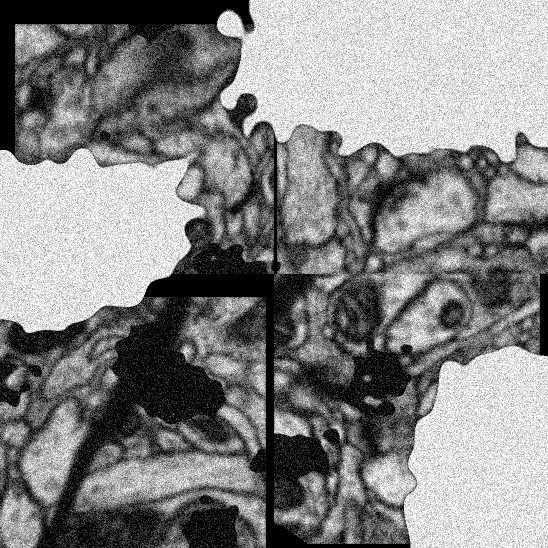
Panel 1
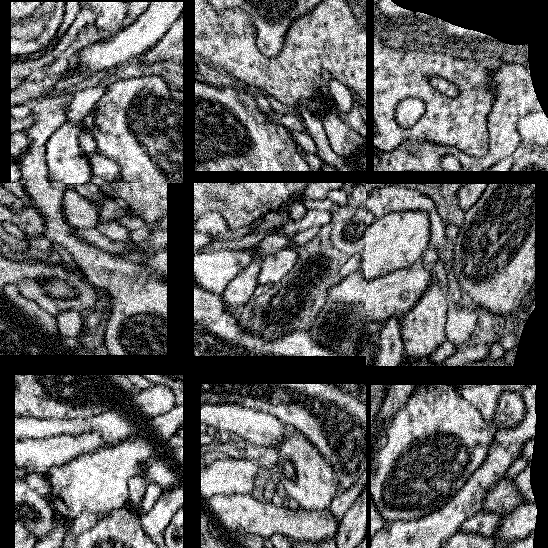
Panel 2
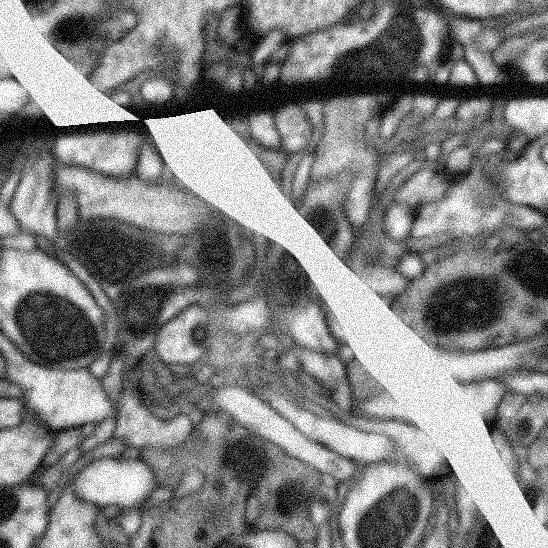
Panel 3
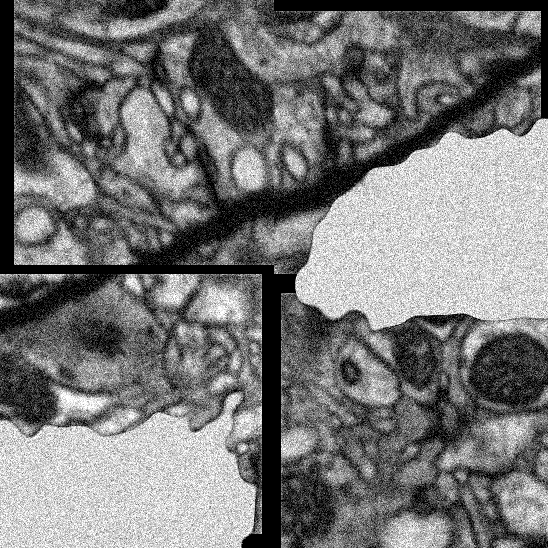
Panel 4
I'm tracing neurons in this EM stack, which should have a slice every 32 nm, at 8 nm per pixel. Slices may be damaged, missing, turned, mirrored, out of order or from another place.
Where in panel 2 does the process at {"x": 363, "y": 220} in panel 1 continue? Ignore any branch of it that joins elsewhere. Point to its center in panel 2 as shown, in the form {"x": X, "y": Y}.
{"x": 69, "y": 323}

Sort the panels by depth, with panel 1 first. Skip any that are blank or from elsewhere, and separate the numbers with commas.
1, 4, 3, 2

